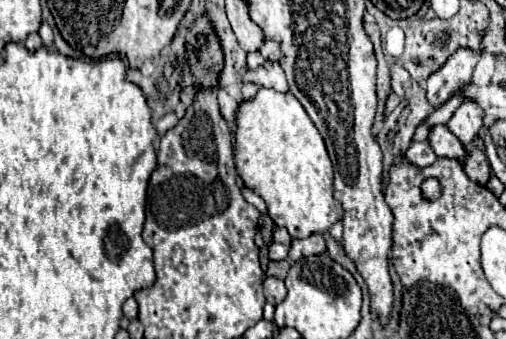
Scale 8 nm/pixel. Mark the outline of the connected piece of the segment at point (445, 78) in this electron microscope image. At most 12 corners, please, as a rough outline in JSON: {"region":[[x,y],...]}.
{"region":[[458,48],[426,86],[438,108],[470,82],[482,50]]}

